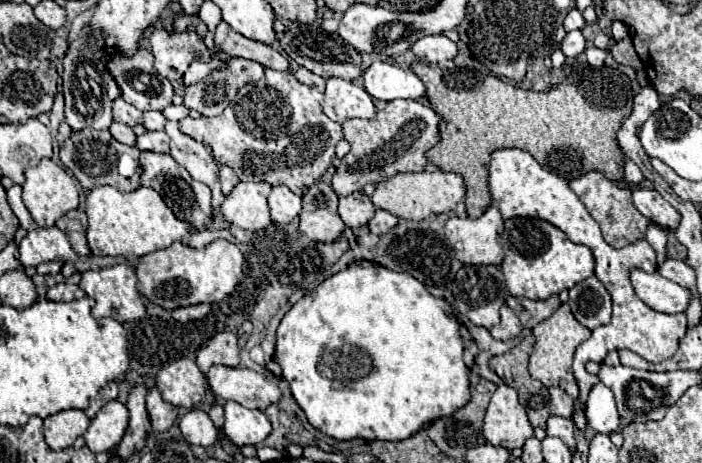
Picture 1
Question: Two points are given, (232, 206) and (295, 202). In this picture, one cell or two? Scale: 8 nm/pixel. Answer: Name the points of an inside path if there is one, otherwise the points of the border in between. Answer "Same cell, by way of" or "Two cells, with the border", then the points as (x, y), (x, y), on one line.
Two cells, with the border (272, 186), (272, 191), (270, 192), (268, 198), (268, 204), (270, 207), (270, 216), (273, 223)

